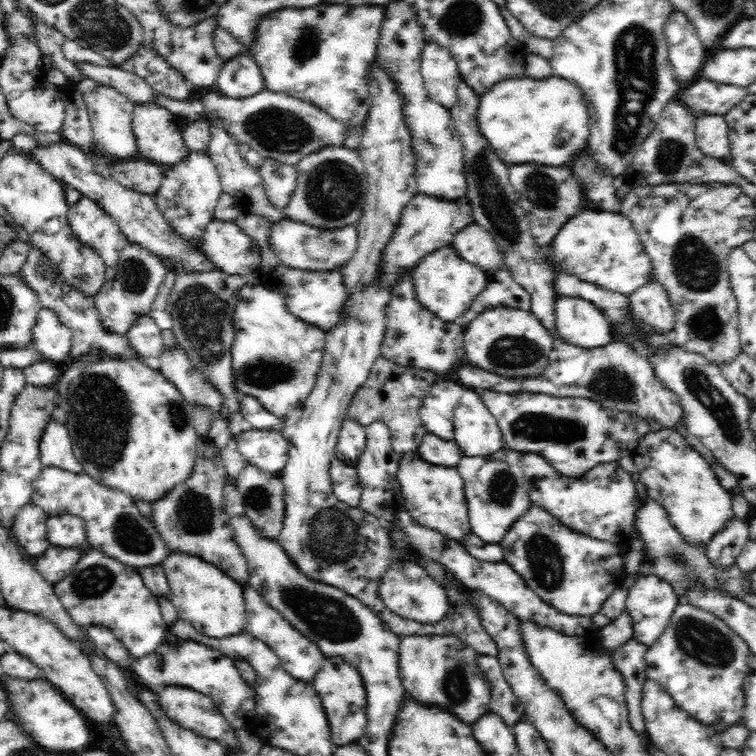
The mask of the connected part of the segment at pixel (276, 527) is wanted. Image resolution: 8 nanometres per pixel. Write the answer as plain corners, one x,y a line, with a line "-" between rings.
247,463
240,474
233,478
233,484
243,501
246,517
256,527
256,530
264,537
278,540
285,518
285,490
280,476
275,476

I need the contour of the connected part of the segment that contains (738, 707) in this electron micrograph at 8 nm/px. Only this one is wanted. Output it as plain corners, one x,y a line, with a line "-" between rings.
679,602
666,630
646,651
647,678
655,680
668,691
676,704
691,718
720,733
732,726
742,724
745,704
743,686
744,678
748,676
750,652
749,644
746,644
746,641
720,617
691,604

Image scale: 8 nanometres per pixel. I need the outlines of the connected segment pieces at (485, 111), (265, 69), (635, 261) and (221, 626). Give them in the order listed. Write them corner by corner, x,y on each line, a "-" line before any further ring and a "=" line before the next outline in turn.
526,76
501,80
480,96
476,118
479,131
496,150
498,158
508,166
526,162
538,162
554,167
568,166
570,160
578,152
582,152
588,142
588,112
580,100
580,92
575,84
554,76
540,80
=
323,2
314,8
280,8
258,22
255,44
247,49
247,54
258,63
266,89
295,96
316,105
336,120
361,128
369,109
368,64
376,59
383,20
382,5
349,7
=
582,209
571,216
556,233
556,238
551,242
551,261
559,271
576,276
589,284
618,292
629,296
637,288
646,286
653,281
652,260
646,255
646,249
638,237
631,220
621,213
608,212
595,209
=
171,553
161,565
165,570
166,577
168,577
168,587
170,587
167,596
172,604
176,606
178,616
182,620
186,620
198,632
202,632
204,636
209,638
224,638
242,632
242,626
244,626
244,585
222,572
216,565
194,555

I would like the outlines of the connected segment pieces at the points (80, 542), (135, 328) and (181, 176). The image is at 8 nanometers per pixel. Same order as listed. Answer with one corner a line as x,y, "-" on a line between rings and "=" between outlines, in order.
74,515
49,517
47,520
47,537
55,547
86,547
87,532
84,520
=
150,315
140,316
134,320
127,332
127,339
140,358
159,357
165,344
162,341
162,329
=
191,152
184,161
166,168
160,188
155,193
156,206
171,229
190,245
201,247
204,228
214,220
214,211
223,193
220,175
214,161
202,152

